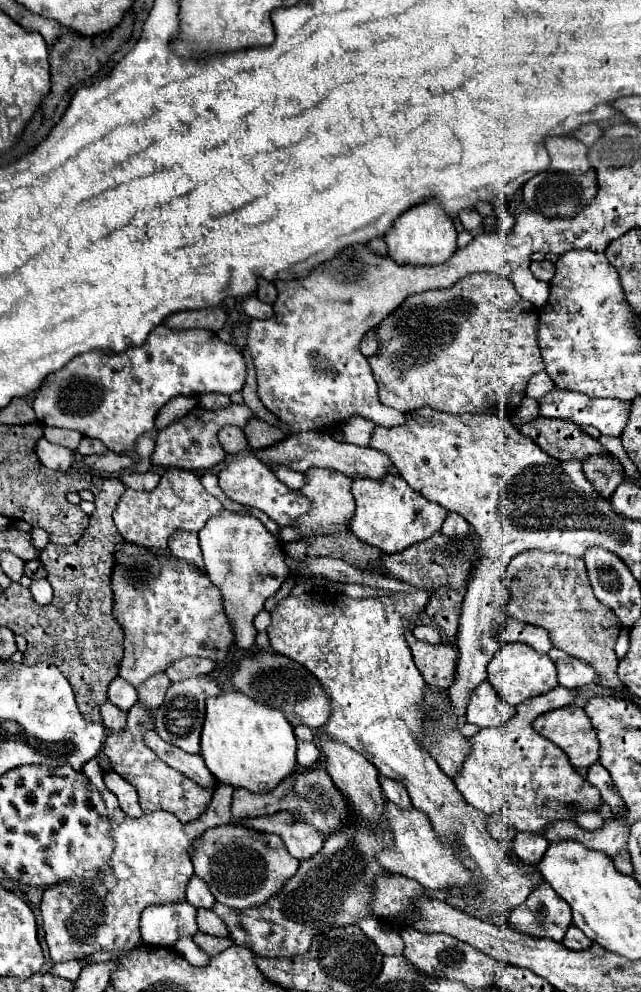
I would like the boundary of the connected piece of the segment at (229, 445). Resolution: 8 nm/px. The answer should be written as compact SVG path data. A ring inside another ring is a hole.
M226 426L226 428L218 434L218 440L220 440L220 446L222 446L228 454L242 452L242 450L246 450L246 446L248 446L242 428L236 428L236 426Z

